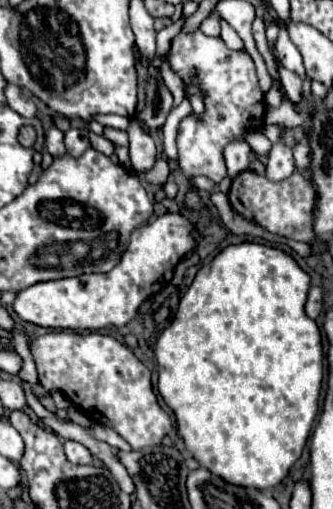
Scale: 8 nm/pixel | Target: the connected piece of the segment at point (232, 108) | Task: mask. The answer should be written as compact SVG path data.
M201 30L191 34L177 34L171 42L167 54L171 68L187 82L191 72L197 70L197 80L205 92L205 114L187 116L179 126L177 150L179 150L179 168L185 176L203 174L213 182L221 182L227 176L223 162L223 146L229 144L235 136L241 136L249 130L259 130L263 126L265 98L263 90L257 84L257 74L253 60L247 52L235 52L225 46L221 38L209 38Z

